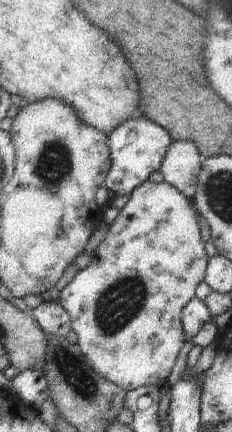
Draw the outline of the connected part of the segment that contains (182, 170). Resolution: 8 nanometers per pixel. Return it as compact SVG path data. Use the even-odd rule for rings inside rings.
M173 140L161 165L164 181L187 198L195 195L194 187L198 187L196 175L199 175L200 163L203 163L196 148L191 141Z

